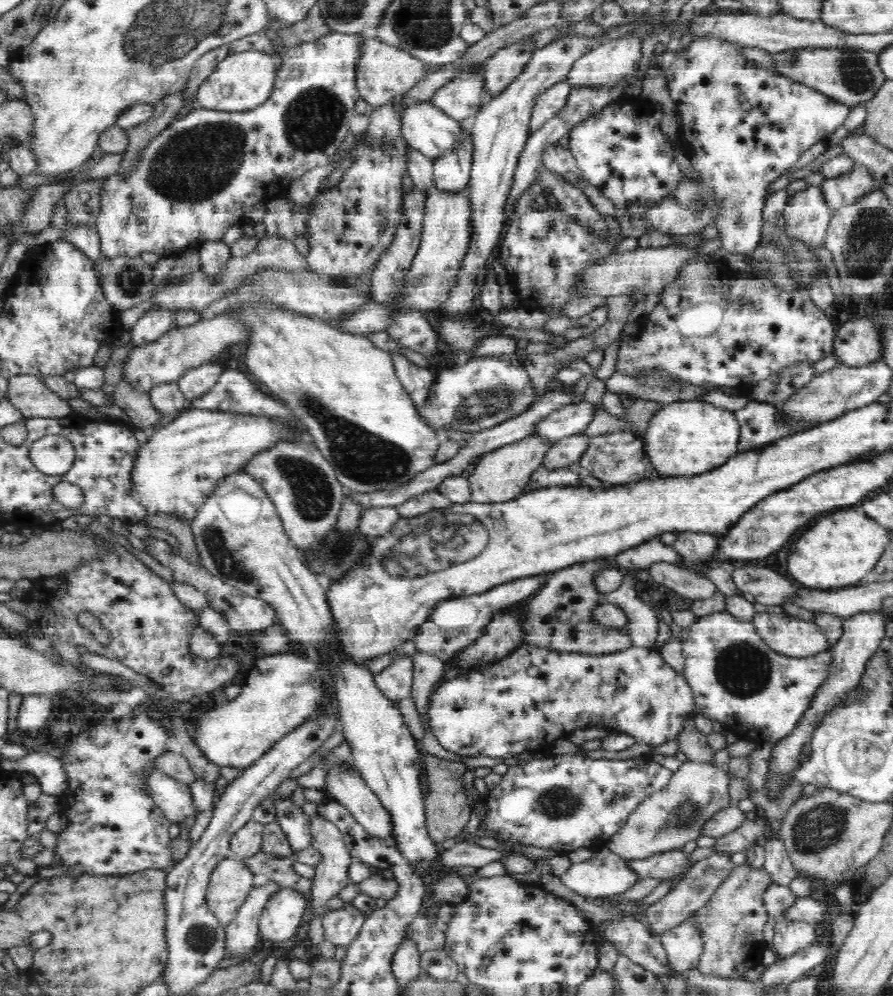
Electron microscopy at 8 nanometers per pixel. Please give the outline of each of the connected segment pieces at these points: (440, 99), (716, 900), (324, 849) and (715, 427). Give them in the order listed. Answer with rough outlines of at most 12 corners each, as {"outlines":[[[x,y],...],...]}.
{"outlines":[[[484,66],[464,71],[430,101],[461,122],[483,107]],[[735,867],[693,912],[697,969],[740,979],[762,964],[772,877]],[[311,820],[314,866],[308,906],[322,919],[326,902],[343,895],[353,856],[338,827]],[[674,399],[650,419],[656,472],[694,476],[738,452],[734,411]]]}

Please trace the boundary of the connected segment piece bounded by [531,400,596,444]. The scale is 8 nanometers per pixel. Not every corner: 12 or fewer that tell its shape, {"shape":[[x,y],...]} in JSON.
{"shape":[[580,401],[540,420],[532,435],[554,444],[582,433],[596,408]]}

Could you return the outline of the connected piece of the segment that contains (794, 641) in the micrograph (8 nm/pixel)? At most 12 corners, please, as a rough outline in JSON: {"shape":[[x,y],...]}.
{"shape":[[767,613],[752,622],[781,655],[806,659],[828,649],[816,622]]}

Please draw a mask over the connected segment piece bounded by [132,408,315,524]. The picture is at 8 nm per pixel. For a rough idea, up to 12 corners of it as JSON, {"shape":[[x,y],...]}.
{"shape":[[189,408],[151,433],[132,495],[192,524],[218,481],[279,440],[275,417]]}

